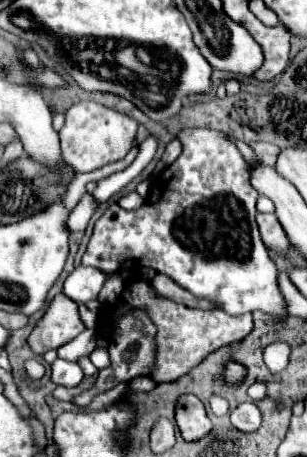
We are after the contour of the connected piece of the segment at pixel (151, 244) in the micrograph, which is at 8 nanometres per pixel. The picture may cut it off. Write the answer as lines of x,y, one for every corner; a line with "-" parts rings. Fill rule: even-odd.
182,129
176,137
182,143
180,157
154,179
146,203
140,209
124,211
118,205
110,205
104,211
94,225
82,265
94,267
102,273
138,271
140,267
150,267
168,275
192,295
212,301
228,315
262,311
278,321
284,321
288,317
288,309
278,287
278,269
264,247
254,221
258,191
250,183
252,167
244,161
242,153
228,139
228,135
220,131

